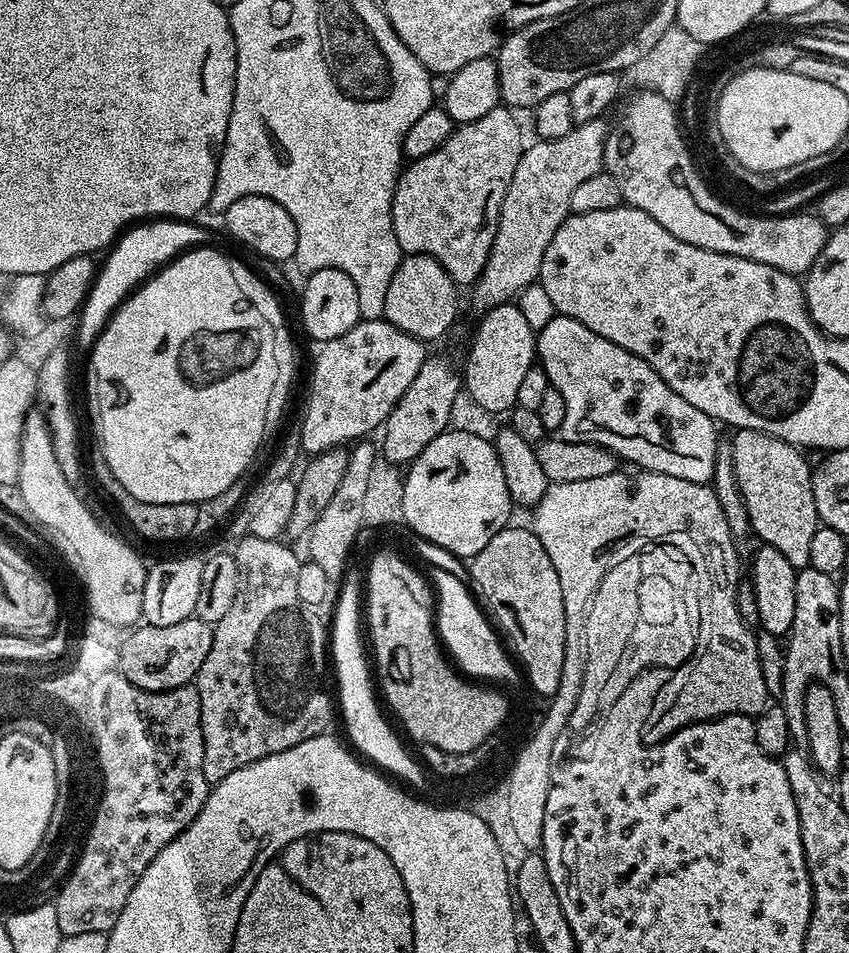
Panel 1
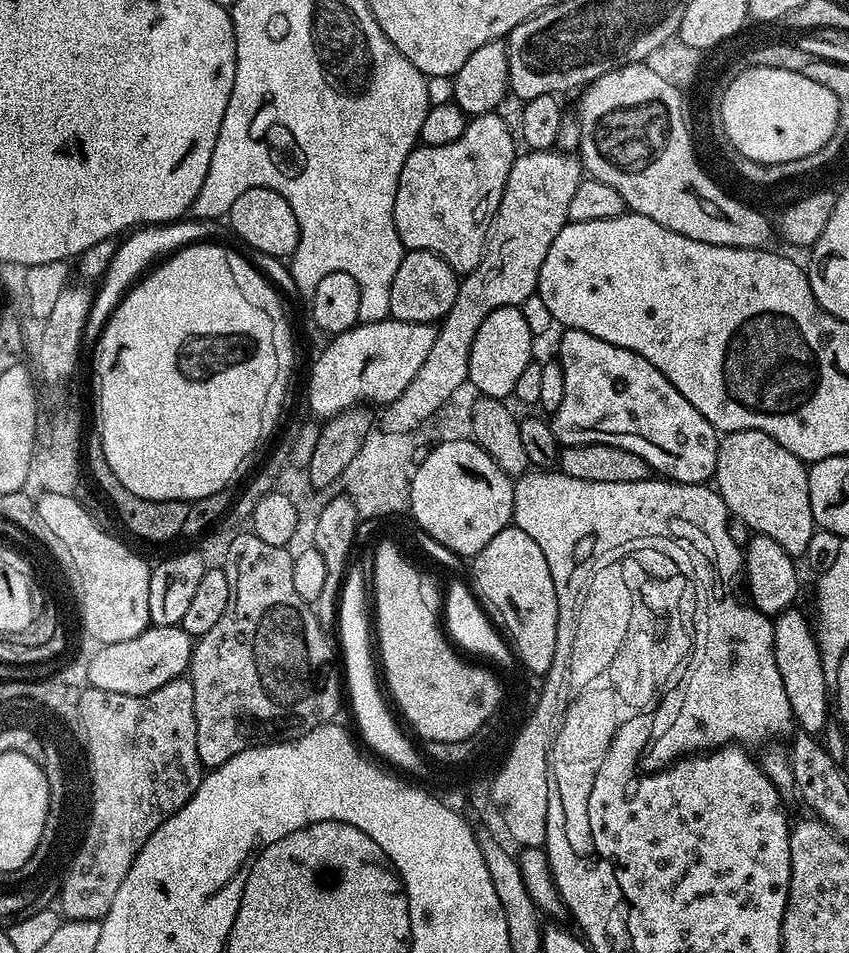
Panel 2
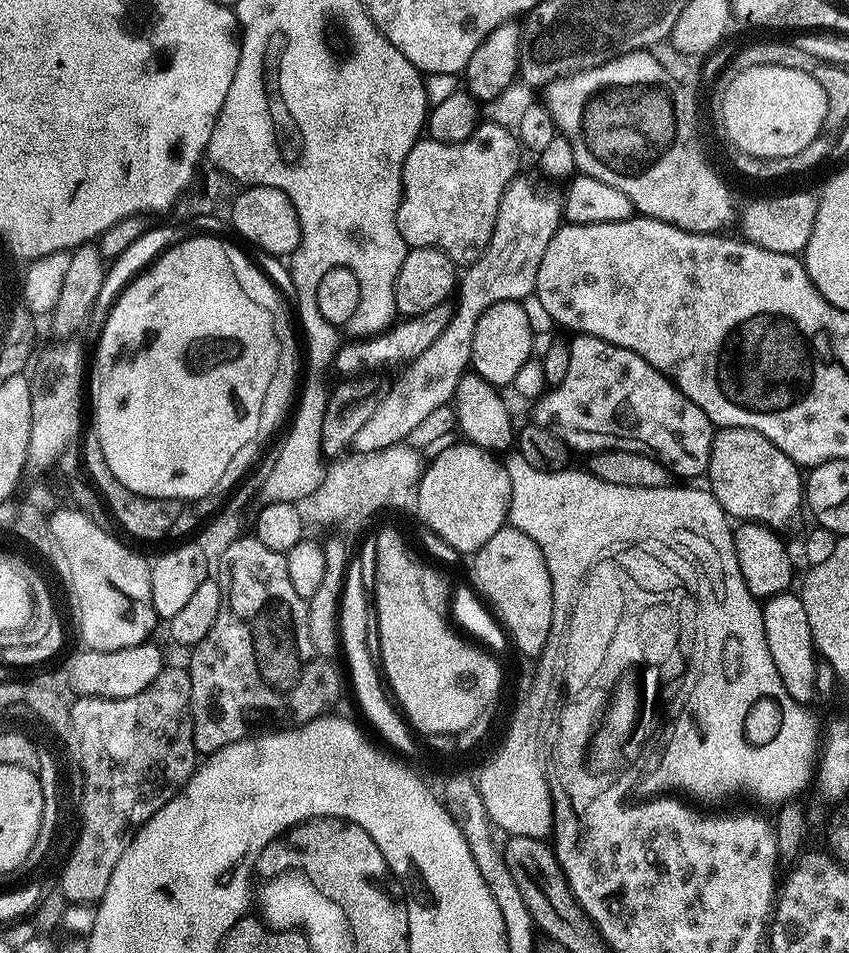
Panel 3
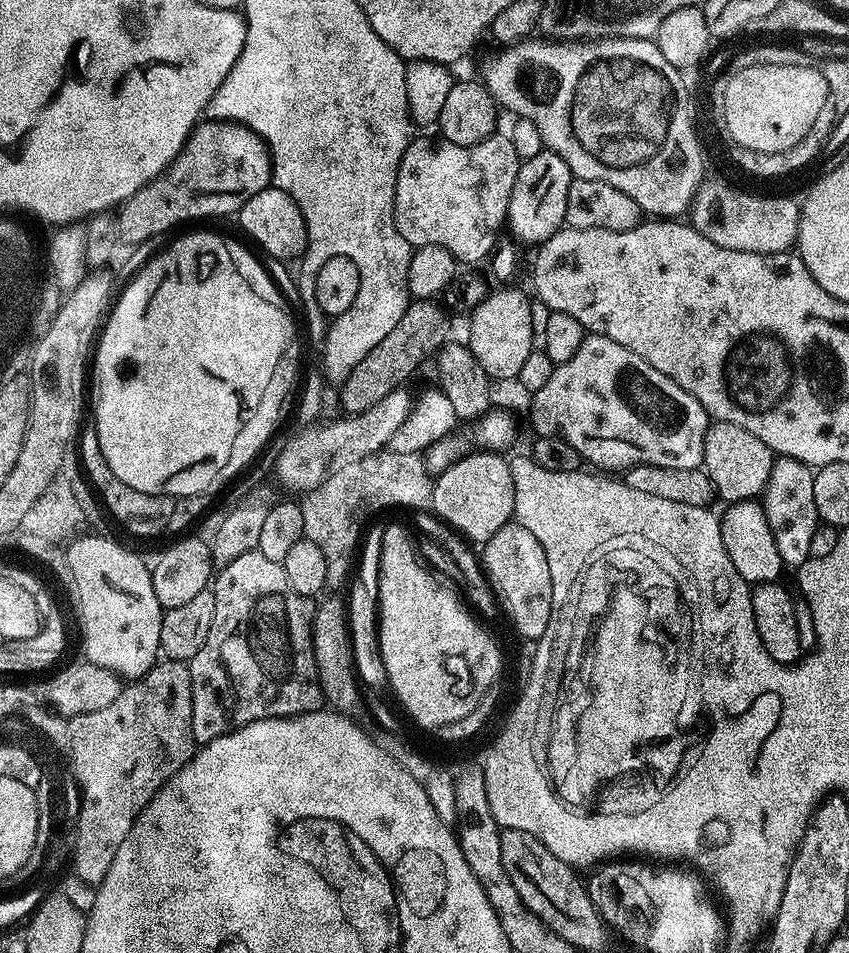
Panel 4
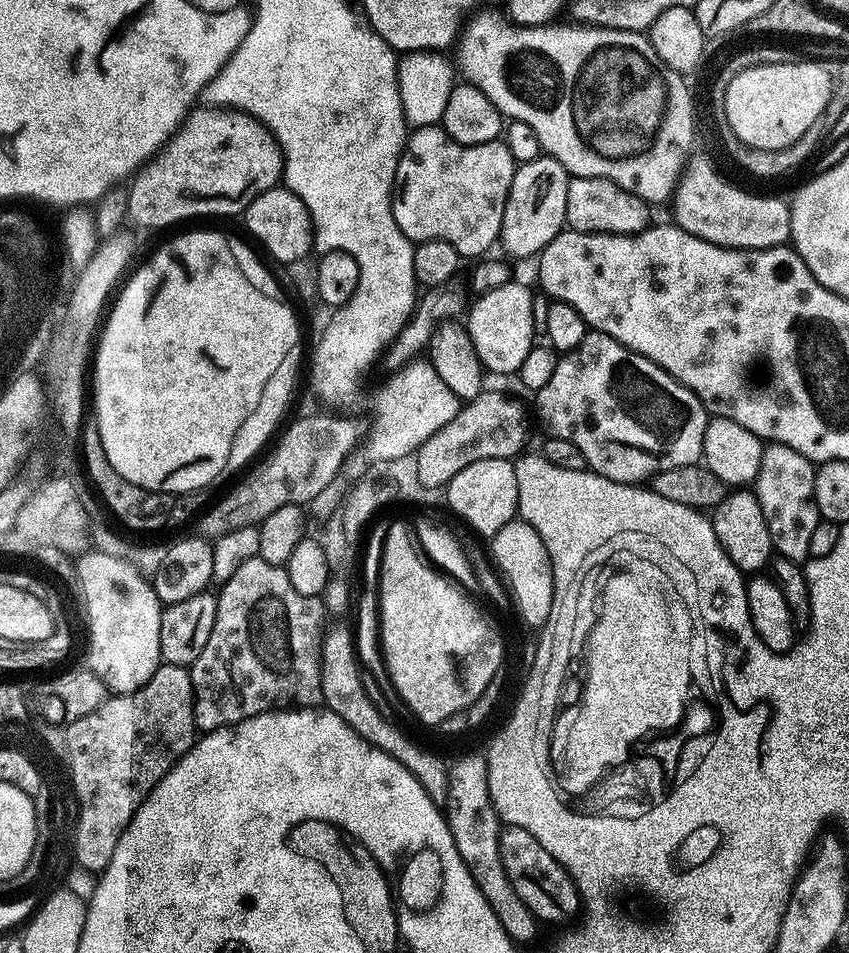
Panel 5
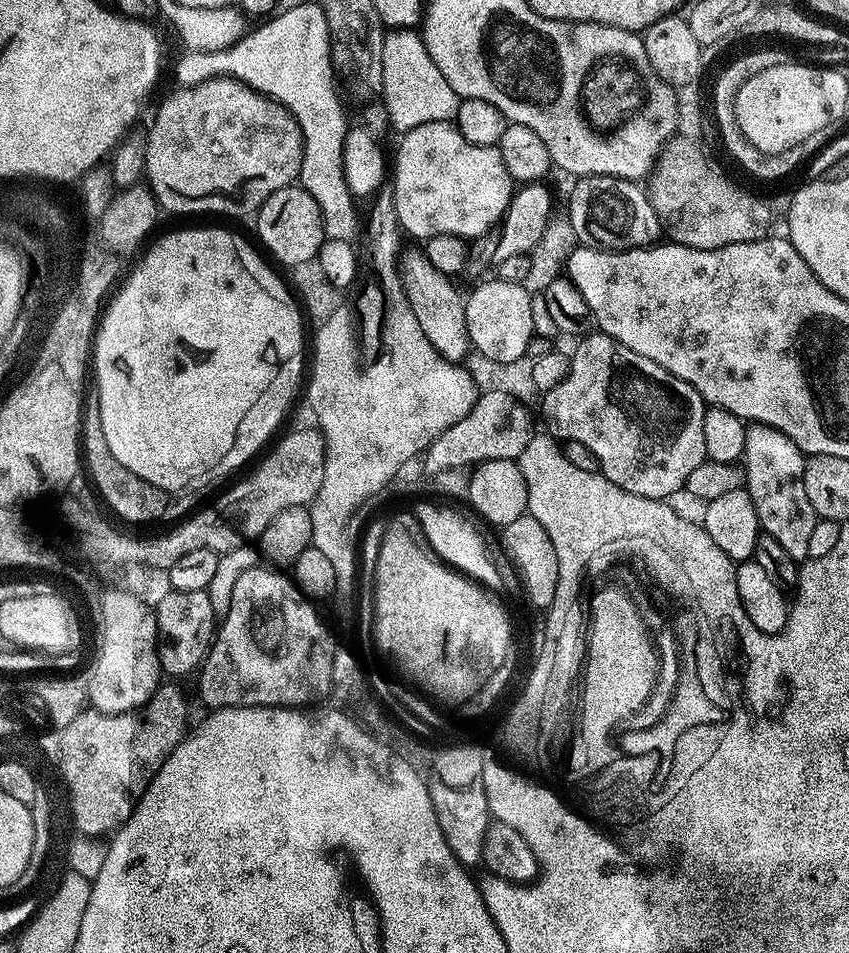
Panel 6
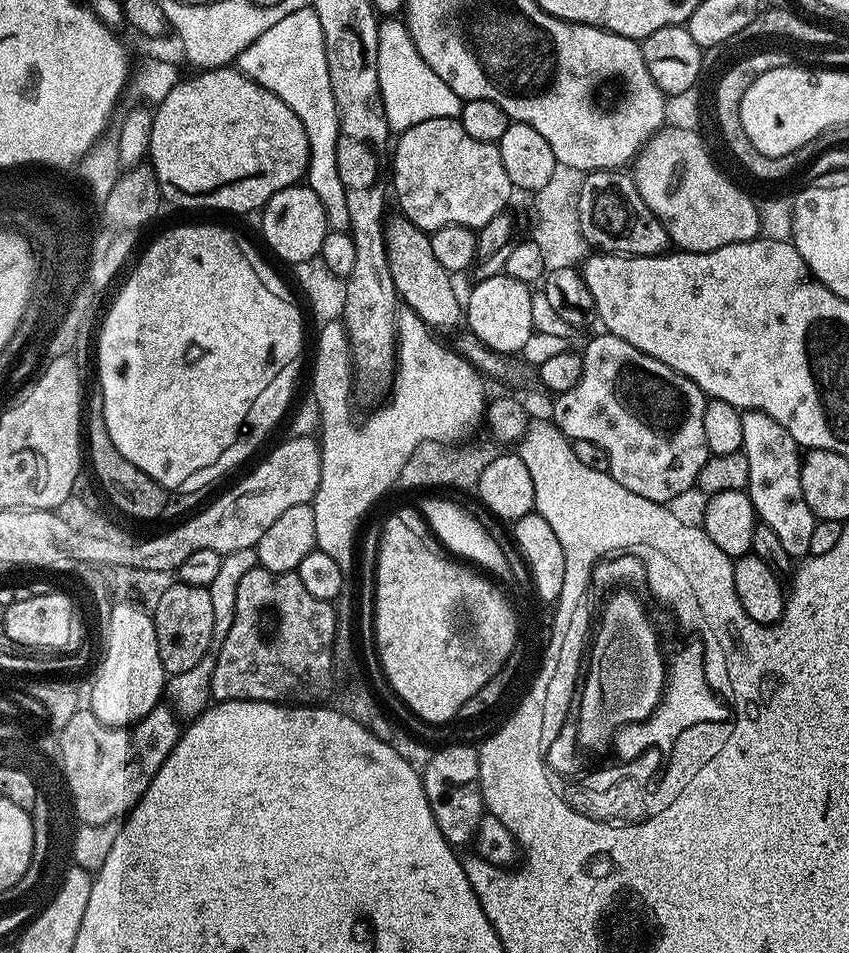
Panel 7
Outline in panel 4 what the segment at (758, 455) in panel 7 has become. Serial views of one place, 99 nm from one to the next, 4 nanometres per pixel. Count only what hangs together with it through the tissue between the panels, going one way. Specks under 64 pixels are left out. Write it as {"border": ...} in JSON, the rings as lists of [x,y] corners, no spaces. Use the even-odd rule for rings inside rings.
{"border":[[[781,456],[773,461],[768,485],[762,494],[766,522],[770,522],[770,534],[778,542],[778,554],[785,569],[803,569],[810,558],[810,541],[817,524],[821,523],[818,510],[814,506],[814,472],[809,465],[789,456]]]}

